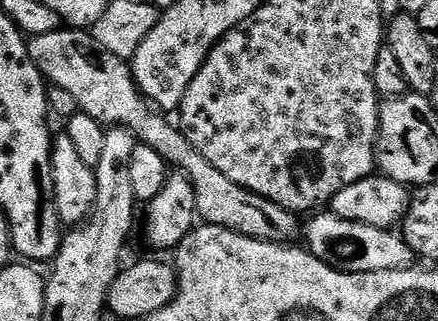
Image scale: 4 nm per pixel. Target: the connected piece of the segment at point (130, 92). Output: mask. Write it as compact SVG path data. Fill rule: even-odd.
M59 29L48 34L33 36L29 41L29 55L40 69L43 78L76 98L79 110L103 126L121 126L132 131L145 147L160 153L169 166L181 171L192 181L196 193L199 218L205 224L232 229L242 236L269 243L291 244L302 233L299 216L292 211L268 201L266 198L244 190L224 173L213 169L198 150L187 141L185 132L169 123L163 112L156 110L142 94L134 81L131 66L123 59L103 50L93 36L82 29Z

